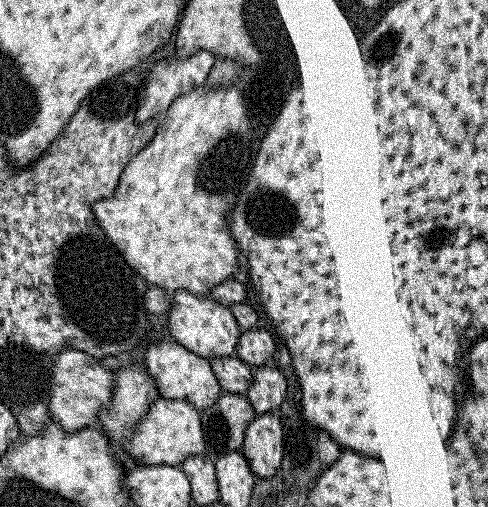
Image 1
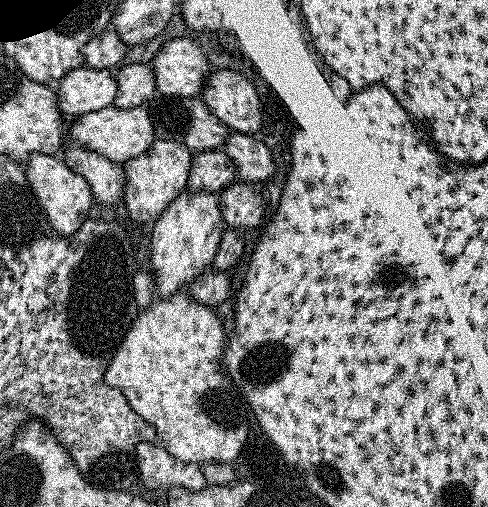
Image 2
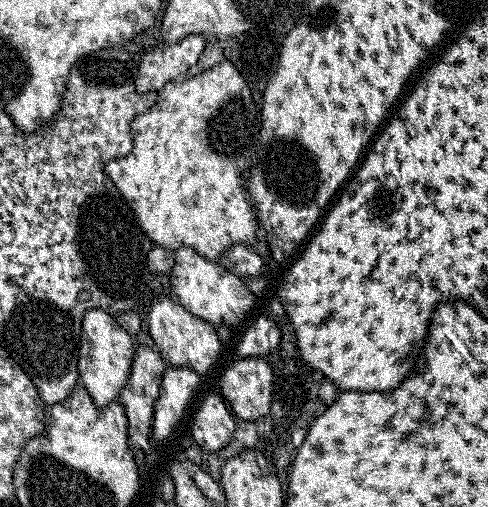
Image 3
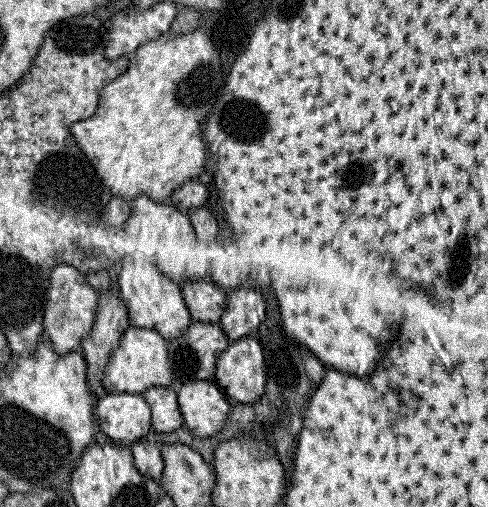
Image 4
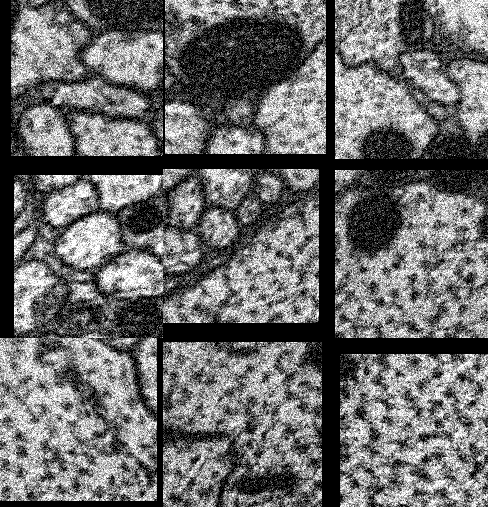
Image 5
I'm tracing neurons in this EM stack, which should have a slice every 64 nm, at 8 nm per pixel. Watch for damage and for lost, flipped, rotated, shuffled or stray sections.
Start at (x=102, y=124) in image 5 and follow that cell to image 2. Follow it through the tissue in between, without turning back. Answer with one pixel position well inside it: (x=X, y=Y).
(x=120, y=134)

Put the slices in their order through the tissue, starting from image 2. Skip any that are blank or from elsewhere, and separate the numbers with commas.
2, 1, 4, 3, 5

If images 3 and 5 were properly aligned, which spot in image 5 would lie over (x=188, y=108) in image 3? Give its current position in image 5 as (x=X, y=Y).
(x=394, y=107)

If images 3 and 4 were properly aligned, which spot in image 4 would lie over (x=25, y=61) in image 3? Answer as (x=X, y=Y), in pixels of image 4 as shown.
(x=1, y=28)

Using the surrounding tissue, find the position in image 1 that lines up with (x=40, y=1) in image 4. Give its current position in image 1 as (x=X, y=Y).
(x=84, y=66)

